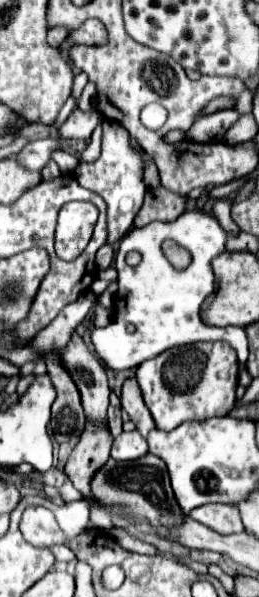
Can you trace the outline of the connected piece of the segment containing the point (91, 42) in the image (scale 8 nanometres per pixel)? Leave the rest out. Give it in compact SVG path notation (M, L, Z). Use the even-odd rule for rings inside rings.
M89 18L85 20L75 32L71 32L71 36L61 44L59 50L62 51L67 47L77 46L77 44L85 44L85 46L103 46L107 44L107 28L103 26L101 20Z

